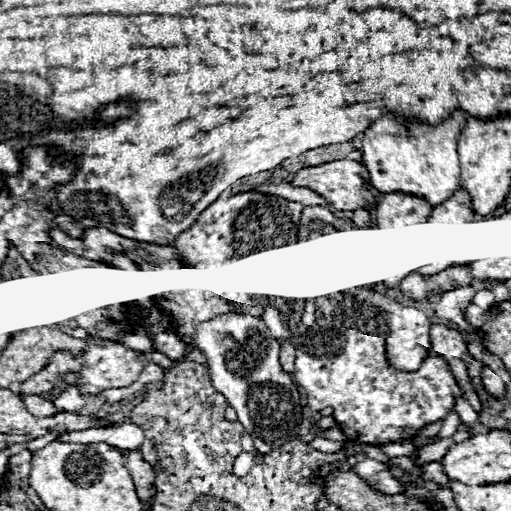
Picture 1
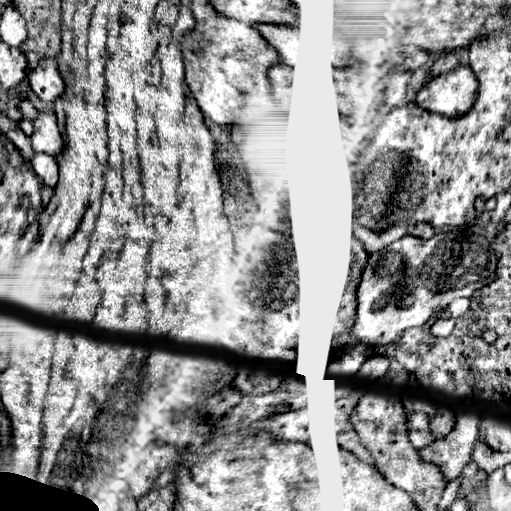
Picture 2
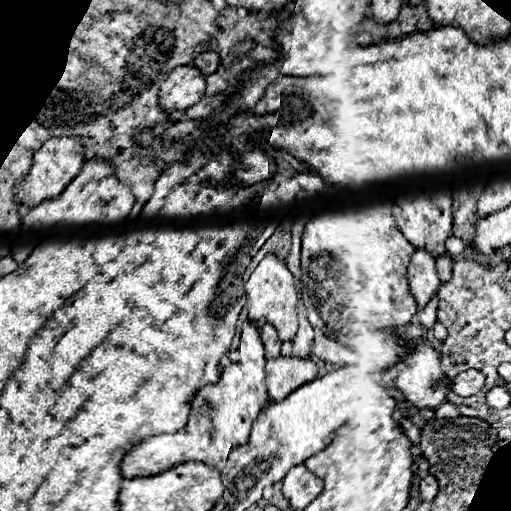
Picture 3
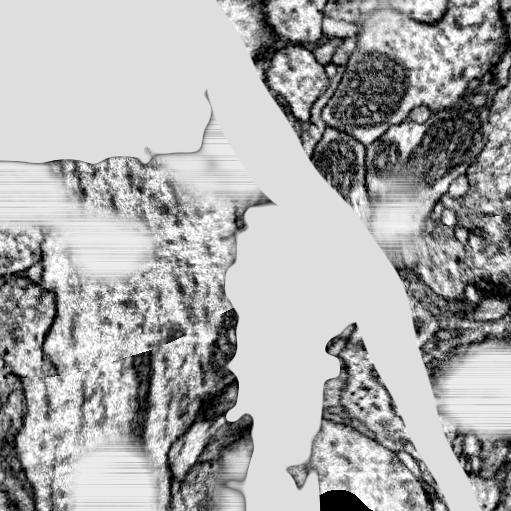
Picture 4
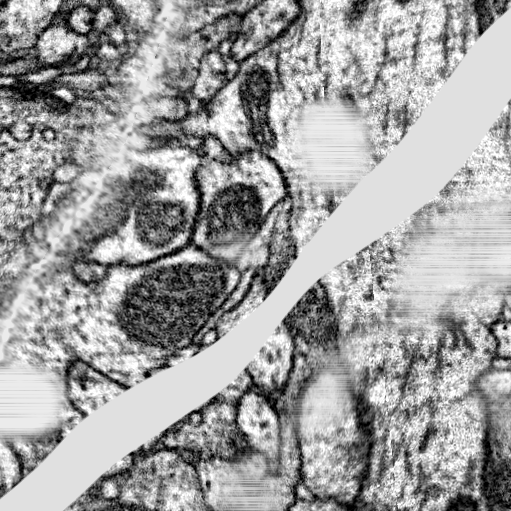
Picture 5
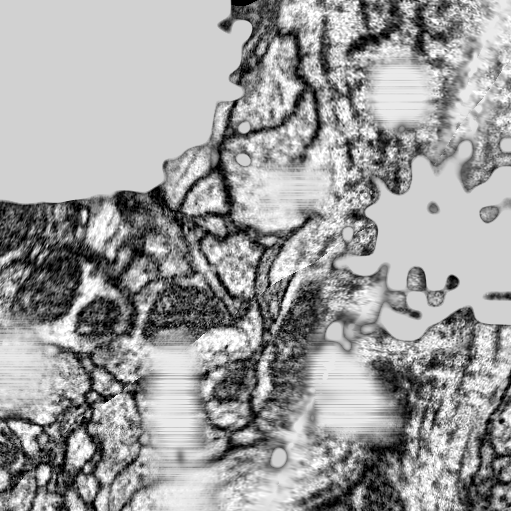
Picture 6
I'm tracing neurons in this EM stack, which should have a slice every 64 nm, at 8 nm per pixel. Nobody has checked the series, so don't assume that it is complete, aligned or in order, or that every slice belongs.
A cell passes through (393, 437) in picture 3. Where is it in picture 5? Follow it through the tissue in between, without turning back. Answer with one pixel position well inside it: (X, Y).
(113, 332)

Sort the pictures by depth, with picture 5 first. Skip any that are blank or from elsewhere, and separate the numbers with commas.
5, 4, 2, 1, 6, 3

